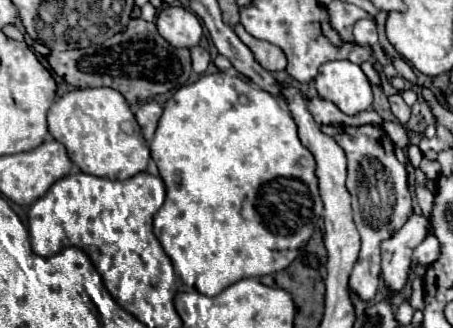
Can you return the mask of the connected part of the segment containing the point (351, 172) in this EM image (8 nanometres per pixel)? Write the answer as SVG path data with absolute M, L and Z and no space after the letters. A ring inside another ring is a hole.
M322 125L322 131L330 135L348 157L348 181L346 187L352 195L354 223L362 237L362 251L350 275L350 291L360 299L372 299L380 281L380 243L392 237L412 213L412 199L408 193L408 173L406 167L396 159L394 145L382 127L362 125ZM390 183L390 185L388 185Z

